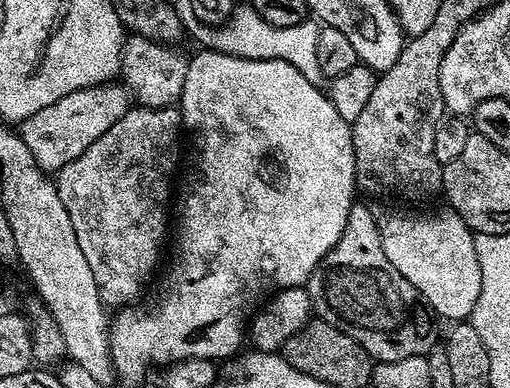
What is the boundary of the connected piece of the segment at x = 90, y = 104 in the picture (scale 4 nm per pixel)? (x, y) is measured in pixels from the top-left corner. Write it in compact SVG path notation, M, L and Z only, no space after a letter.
M121 82L97 83L95 87L76 89L76 93L68 93L68 97L52 101L52 105L44 105L44 109L32 113L32 117L20 124L20 134L39 169L47 173L57 173L64 165L68 165L68 161L76 161L76 157L80 157L80 153L84 153L84 149L88 149L88 145L96 141L96 137L104 137L104 133L108 133L108 129L112 129L112 125L116 125L116 121L120 121L120 117L124 117L131 106L131 93Z

